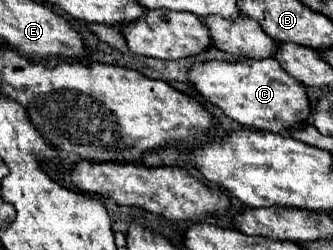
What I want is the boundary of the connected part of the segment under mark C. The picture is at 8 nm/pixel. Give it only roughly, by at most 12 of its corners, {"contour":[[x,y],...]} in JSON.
{"contour":[[274,58],[196,62],[188,82],[228,118],[282,132],[310,116]]}

